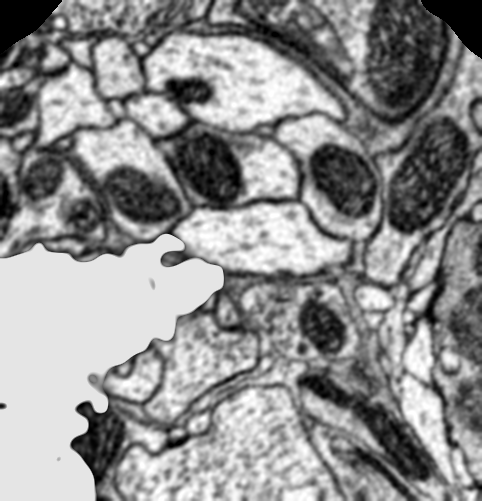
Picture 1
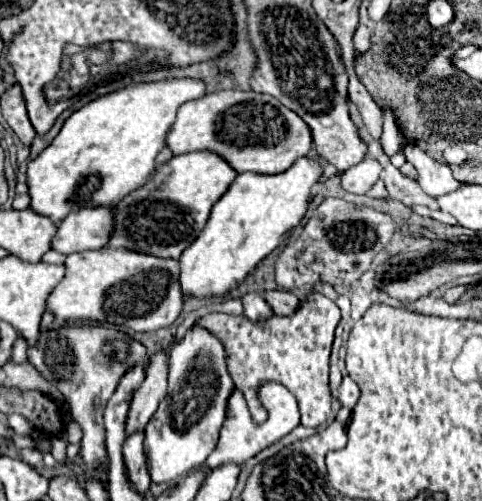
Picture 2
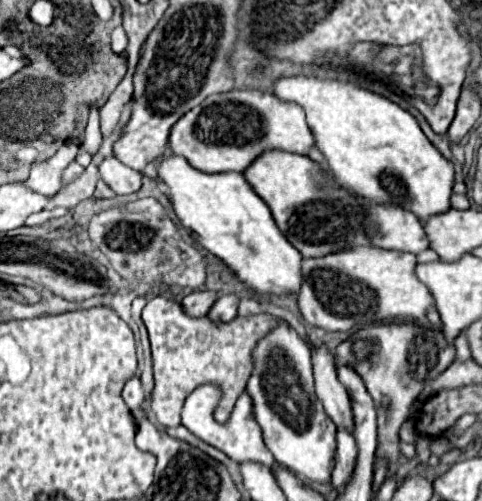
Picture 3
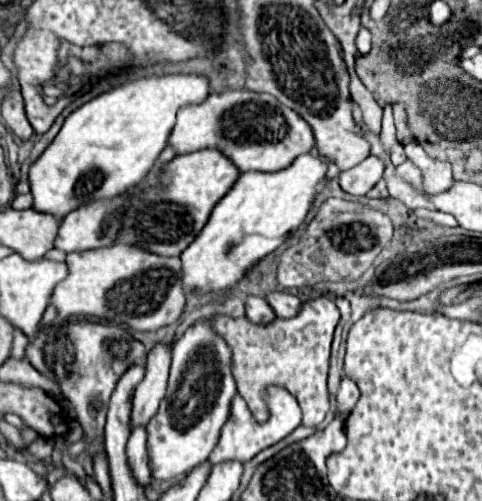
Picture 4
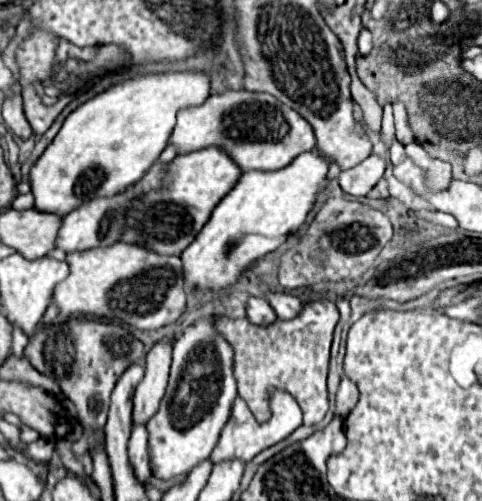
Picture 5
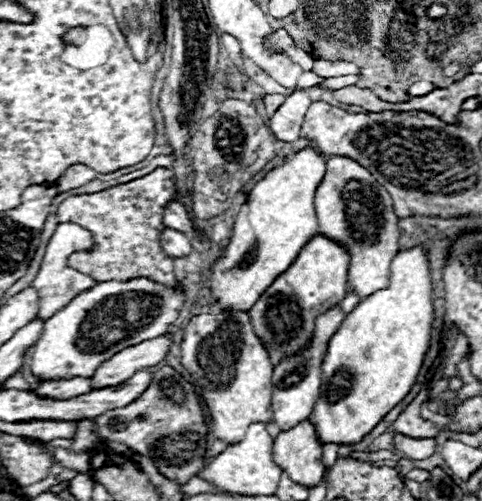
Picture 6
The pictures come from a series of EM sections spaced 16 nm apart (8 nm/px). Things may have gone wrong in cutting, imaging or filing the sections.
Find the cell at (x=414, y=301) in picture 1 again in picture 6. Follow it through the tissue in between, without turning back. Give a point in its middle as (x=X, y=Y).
(x=329, y=82)

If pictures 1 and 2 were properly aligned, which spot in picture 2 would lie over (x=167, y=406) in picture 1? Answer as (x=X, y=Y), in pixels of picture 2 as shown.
(x=316, y=406)

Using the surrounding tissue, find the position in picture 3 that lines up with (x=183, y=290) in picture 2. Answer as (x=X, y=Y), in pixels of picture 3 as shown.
(x=298, y=290)

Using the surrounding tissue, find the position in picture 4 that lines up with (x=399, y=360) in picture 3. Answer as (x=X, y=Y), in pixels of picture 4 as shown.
(x=82, y=360)

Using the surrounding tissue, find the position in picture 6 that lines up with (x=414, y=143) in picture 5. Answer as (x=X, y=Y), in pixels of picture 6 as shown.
(x=312, y=60)

